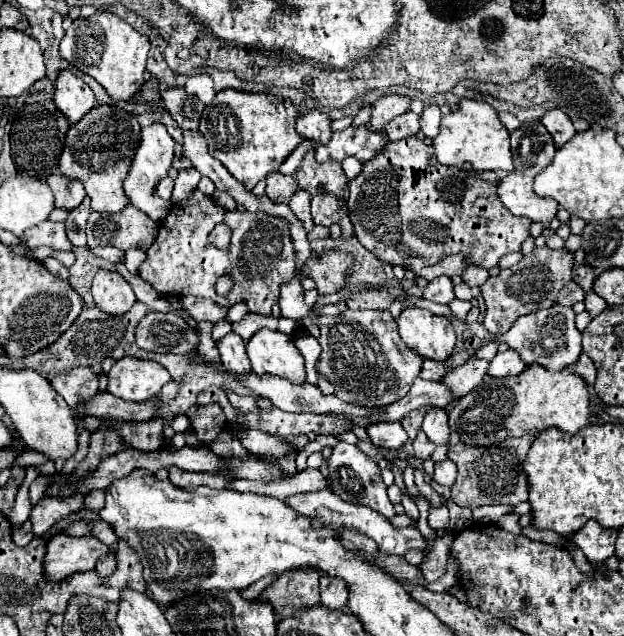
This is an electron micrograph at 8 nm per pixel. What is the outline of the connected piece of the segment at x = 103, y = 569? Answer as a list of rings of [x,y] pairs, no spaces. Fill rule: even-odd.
[[[108,554],[106,558],[102,558],[98,564],[96,564],[96,572],[100,578],[110,578],[110,574],[114,572],[116,568],[116,562],[114,562],[114,554]]]

